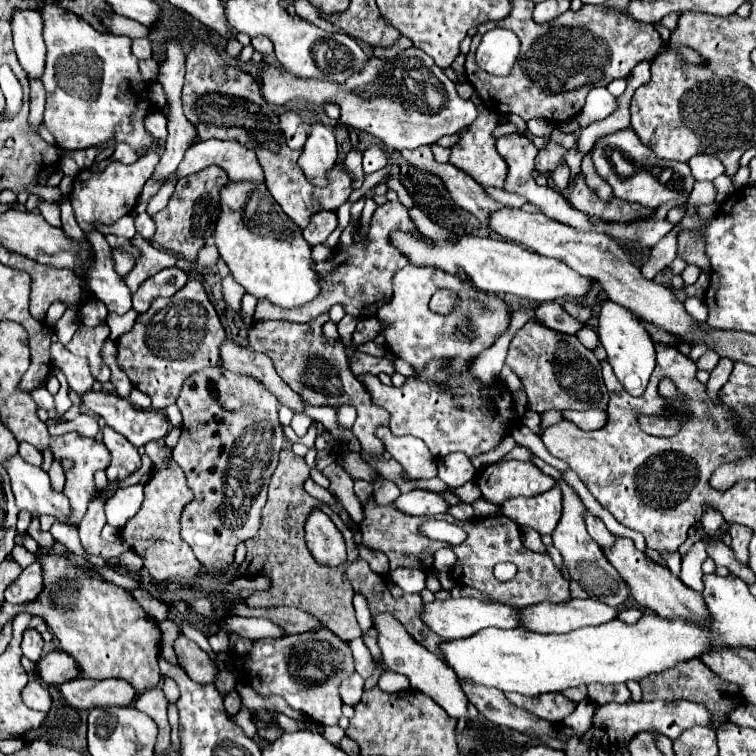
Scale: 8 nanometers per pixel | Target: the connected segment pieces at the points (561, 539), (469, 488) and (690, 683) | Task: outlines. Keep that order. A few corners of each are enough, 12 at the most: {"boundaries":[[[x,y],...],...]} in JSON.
{"boundaries":[[[563,480],[563,516],[551,534],[575,582],[621,606],[629,588],[589,536],[585,506]],[[475,480],[451,490],[462,502],[473,504],[482,494]],[[701,660],[643,678],[643,700],[691,700],[719,724],[739,702],[737,684]]]}

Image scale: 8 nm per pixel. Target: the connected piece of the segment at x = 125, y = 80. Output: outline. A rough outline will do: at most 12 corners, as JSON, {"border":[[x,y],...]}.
{"border":[[43,10],[45,126],[65,150],[147,144],[131,38]]}

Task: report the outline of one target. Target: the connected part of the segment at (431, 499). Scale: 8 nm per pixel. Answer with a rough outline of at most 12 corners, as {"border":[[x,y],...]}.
{"border":[[413,490],[395,500],[413,516],[437,516],[449,510],[443,496]]}

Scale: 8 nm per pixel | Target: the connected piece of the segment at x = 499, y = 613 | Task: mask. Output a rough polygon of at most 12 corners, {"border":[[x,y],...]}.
{"border":[[479,598],[425,604],[423,620],[455,640],[521,624],[519,610]]}

